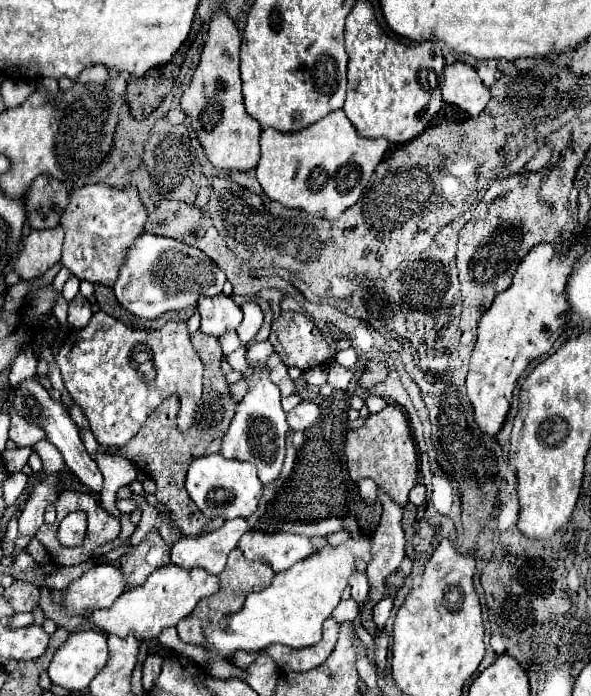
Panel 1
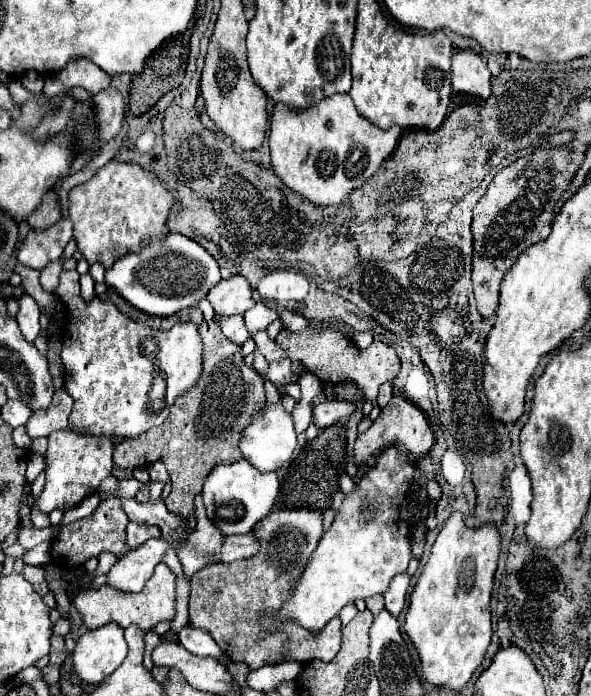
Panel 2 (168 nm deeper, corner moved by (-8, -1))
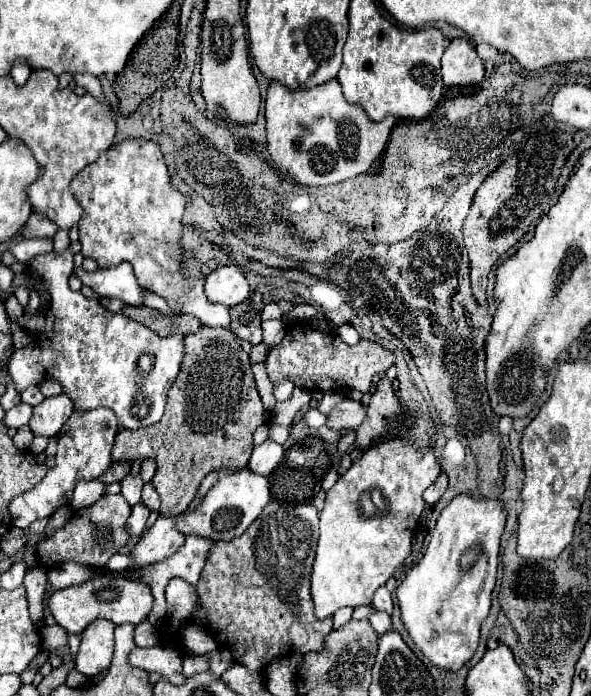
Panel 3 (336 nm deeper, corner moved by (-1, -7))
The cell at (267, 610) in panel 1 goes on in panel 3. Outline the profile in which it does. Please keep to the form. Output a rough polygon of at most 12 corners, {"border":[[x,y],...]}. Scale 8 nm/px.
{"border":[[391,436],[319,512],[319,620],[371,604],[411,554],[433,446]]}

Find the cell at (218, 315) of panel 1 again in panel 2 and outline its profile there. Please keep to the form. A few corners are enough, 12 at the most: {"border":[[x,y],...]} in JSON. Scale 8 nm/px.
{"border":[[232,276],[206,296],[218,316],[254,306],[246,278]]}

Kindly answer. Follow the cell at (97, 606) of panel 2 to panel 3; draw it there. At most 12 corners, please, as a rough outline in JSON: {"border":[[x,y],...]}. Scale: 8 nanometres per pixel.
{"border":[[113,576],[53,590],[49,612],[69,634],[95,618],[137,626],[149,586]]}

